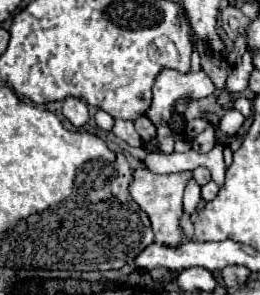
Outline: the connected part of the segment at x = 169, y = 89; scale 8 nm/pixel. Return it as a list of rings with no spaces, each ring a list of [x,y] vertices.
[[[165,69],[159,73],[153,85],[153,101],[147,111],[147,117],[157,125],[157,141],[163,153],[173,151],[173,137],[169,131],[163,131],[163,121],[171,119],[175,105],[185,99],[205,99],[213,91],[215,85],[205,75],[205,71],[177,73],[173,69]]]

